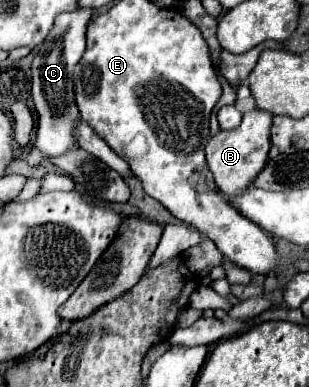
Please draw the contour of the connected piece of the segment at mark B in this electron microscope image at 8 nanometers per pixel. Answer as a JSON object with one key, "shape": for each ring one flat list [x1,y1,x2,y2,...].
{"shape":[[254,108,250,112,244,112,242,124,236,126,234,130,218,132,214,134,208,144,206,144,206,164,220,188,222,194,234,196,240,194,244,188,248,188,266,164,268,150,270,150,270,126,272,126,274,114]]}

